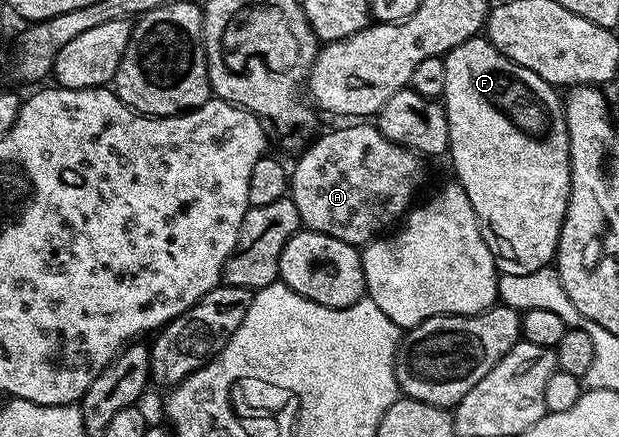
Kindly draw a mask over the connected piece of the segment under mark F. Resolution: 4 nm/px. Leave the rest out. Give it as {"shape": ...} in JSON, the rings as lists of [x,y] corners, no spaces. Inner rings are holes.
{"shape":[[[475,37],[456,45],[446,52],[444,60],[444,106],[450,134],[448,159],[454,162],[454,171],[458,174],[456,181],[464,193],[468,193],[468,201],[472,201],[472,213],[476,213],[478,228],[484,237],[484,245],[488,245],[492,253],[494,266],[503,275],[536,273],[542,267],[551,266],[558,254],[560,229],[564,225],[570,196],[570,142],[559,92],[548,81],[532,73],[532,69],[524,69],[524,65],[516,65],[516,61],[504,57],[504,53],[485,37]],[[488,121],[492,127],[502,127],[502,135],[492,131],[492,137],[502,143],[506,141],[506,151],[510,151],[514,163],[488,163]]]}

